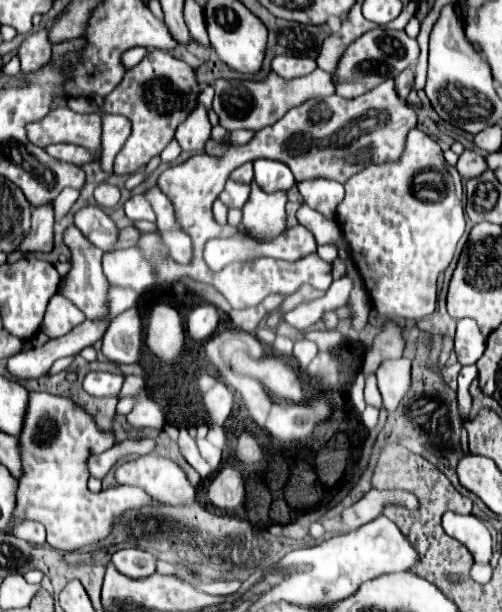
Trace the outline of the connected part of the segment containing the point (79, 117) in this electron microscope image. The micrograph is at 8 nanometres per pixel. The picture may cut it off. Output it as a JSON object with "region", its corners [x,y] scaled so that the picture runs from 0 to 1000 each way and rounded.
{"region":[[[131,173],[108,176],[72,199],[52,206],[56,229],[80,242],[116,232],[139,232],[175,245],[199,242],[203,203],[195,186],[155,186]]]}

